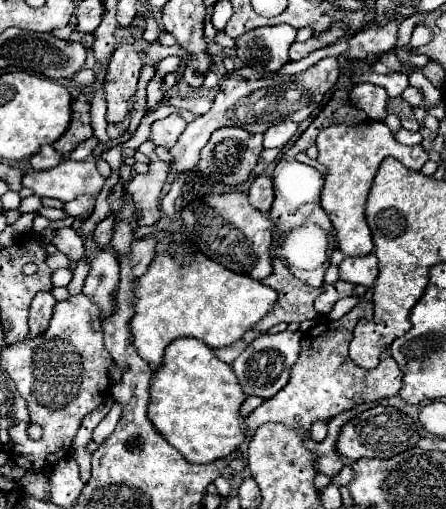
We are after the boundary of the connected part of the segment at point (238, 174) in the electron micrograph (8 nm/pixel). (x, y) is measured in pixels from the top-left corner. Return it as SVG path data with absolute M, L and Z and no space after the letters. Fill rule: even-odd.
M225 127L225 129L217 129L209 143L203 147L201 151L201 159L197 163L197 169L205 175L209 175L211 179L215 181L221 181L221 183L227 183L227 185L237 185L237 183L243 183L251 169L255 167L257 163L257 157L259 157L259 151L263 149L263 135L261 133L249 133L245 129L239 129L239 127Z

